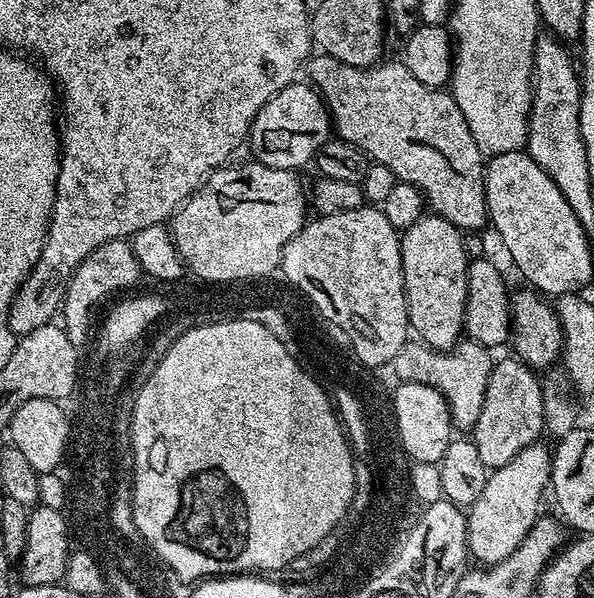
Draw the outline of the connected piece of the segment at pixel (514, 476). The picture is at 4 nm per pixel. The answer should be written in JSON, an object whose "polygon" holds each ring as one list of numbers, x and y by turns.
{"polygon":[[536,442,521,450,513,462,505,462,505,466,488,475,481,498,467,512,467,550,480,565,490,566,513,554,540,519,539,503,543,500,543,491,546,493,549,488,552,455,550,447]]}

